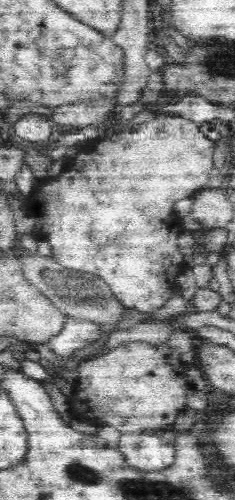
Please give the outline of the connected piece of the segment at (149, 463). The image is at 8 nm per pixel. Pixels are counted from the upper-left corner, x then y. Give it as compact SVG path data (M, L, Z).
M122 432L118 438L118 451L129 468L144 474L155 473L174 462L172 443L145 432Z

